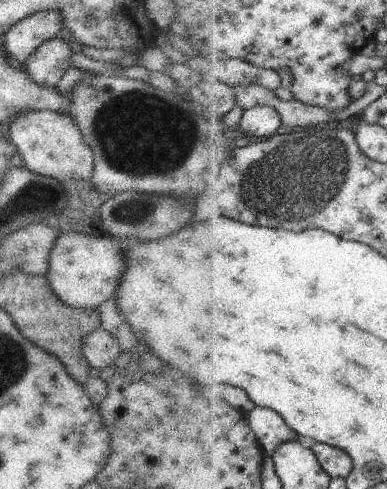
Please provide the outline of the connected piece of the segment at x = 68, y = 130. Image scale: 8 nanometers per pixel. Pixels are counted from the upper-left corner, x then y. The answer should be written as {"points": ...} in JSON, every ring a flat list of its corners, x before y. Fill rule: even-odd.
{"points":[[41,110,40,112,21,112,10,126,10,141,17,147,17,153,26,168,36,175,52,177,61,182,91,180,93,171,92,150,84,142,78,125,68,114]]}

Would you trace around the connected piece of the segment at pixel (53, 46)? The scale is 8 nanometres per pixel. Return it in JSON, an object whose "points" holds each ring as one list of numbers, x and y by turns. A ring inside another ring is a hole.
{"points":[[54,37,40,45,23,66,34,84,54,88,70,68,70,57,76,50,76,46]]}

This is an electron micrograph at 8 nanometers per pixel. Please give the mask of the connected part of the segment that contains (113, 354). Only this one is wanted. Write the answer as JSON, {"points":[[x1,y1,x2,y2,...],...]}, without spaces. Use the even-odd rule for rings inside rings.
{"points":[[101,325,84,338,82,351,88,366,99,371,110,366,114,367,115,360,122,353,120,343]]}

